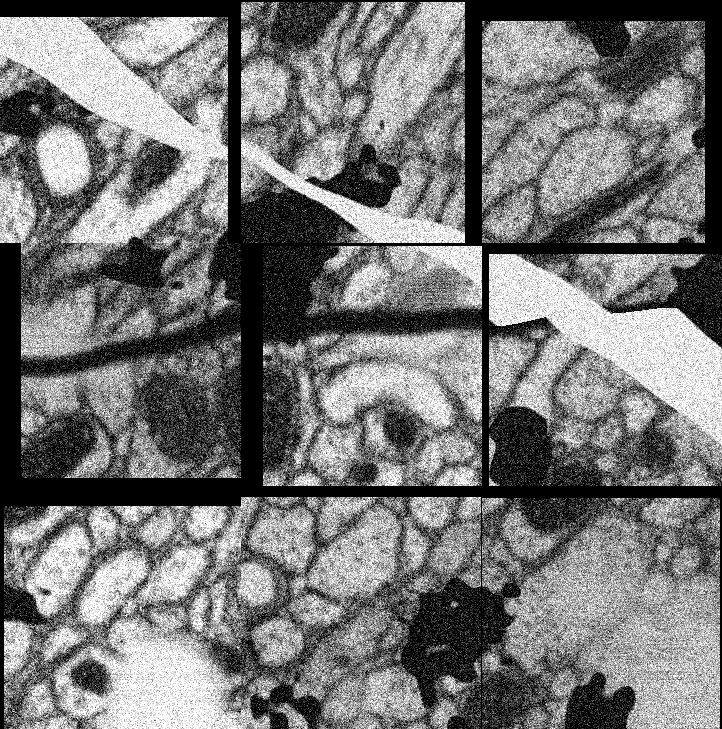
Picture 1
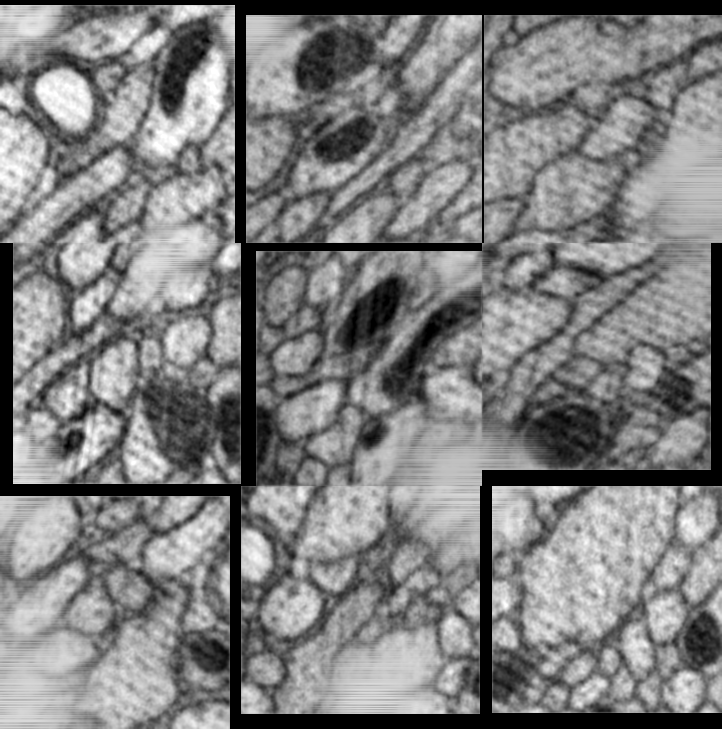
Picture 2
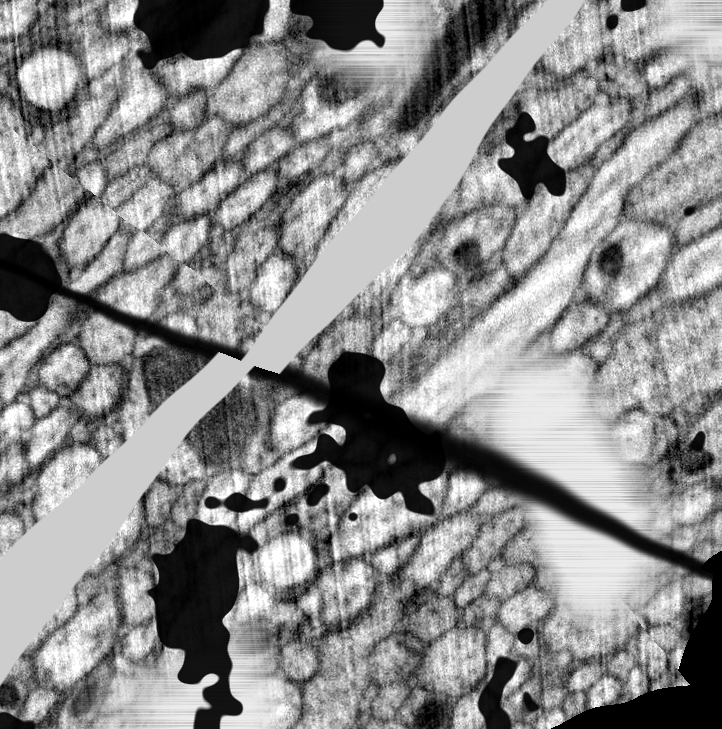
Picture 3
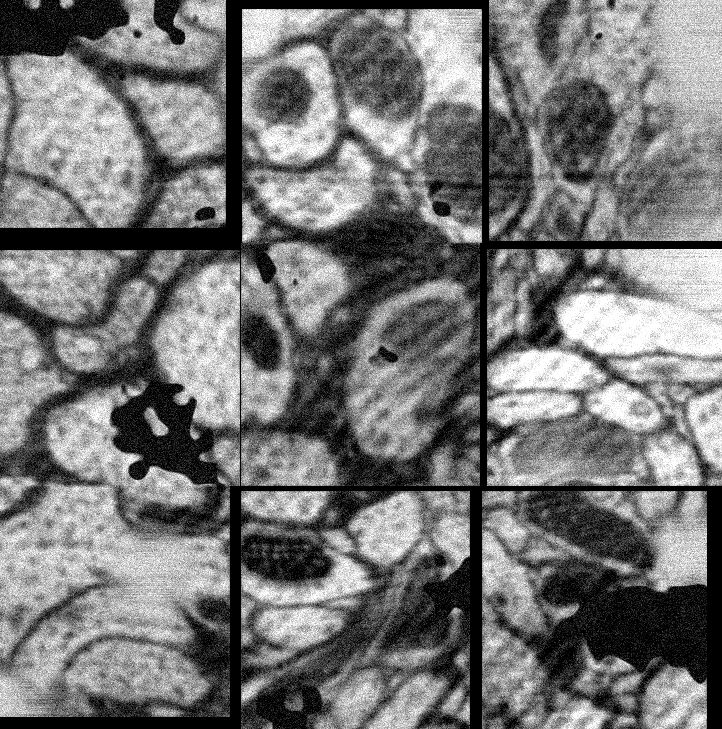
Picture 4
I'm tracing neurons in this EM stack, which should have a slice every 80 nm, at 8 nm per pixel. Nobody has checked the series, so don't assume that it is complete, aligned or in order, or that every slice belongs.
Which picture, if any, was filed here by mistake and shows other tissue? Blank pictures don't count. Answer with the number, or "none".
4

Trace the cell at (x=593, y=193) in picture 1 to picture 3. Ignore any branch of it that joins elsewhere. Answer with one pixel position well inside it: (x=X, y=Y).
(x=548, y=208)

